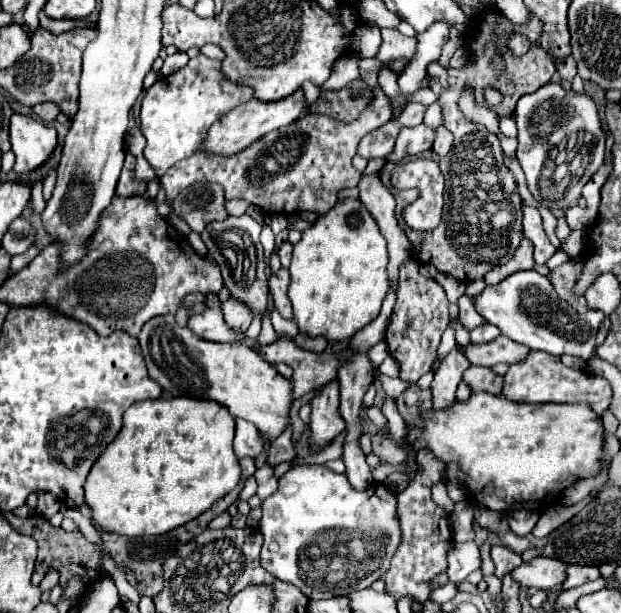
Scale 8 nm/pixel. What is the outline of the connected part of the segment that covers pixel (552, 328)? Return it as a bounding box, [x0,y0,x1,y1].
[476,271,604,363]

